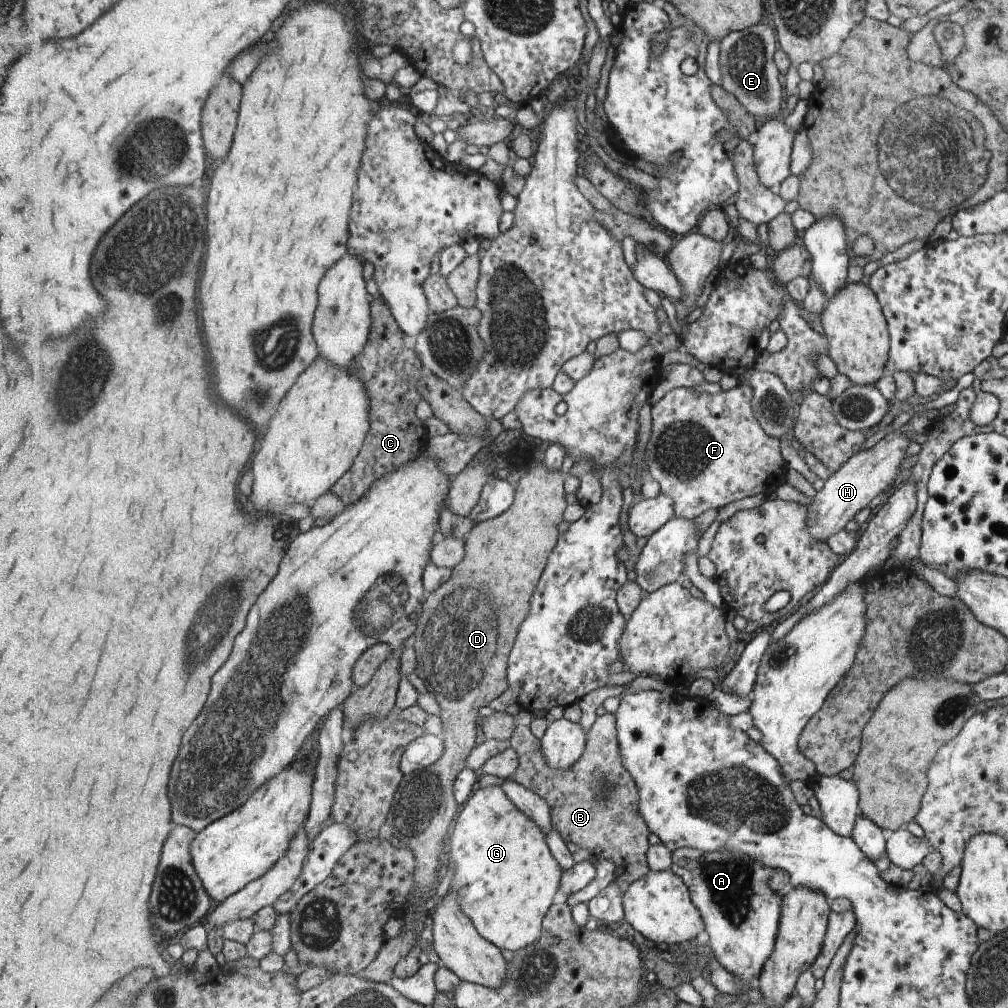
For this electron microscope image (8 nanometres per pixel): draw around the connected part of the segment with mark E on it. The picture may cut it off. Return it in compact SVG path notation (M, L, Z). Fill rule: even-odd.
M757 24L742 31L728 34L720 42L722 88L733 94L746 111L757 118L776 118L784 106L784 84L781 72L773 60L777 51L777 36L765 24Z

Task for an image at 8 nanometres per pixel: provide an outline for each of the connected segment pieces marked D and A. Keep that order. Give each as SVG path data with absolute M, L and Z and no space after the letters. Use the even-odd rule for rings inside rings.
M544 462L533 466L531 472L518 482L513 504L501 516L473 527L466 538L466 557L453 569L451 578L439 590L428 594L424 601L425 612L414 634L414 648L418 655L418 670L415 674L441 704L444 728L459 726L461 720L465 722L471 710L475 710L479 696L485 696L489 702L493 702L509 689L510 653L515 649L519 629L530 614L534 592L562 535L559 524L563 522L563 514L569 505L563 488L566 476L559 470L549 470ZM479 688L493 688L493 692L481 694Z
M694 848L675 850L671 869L687 883L695 906L703 914L709 943L717 954L716 963L743 982L743 994L759 988L763 967L775 950L781 926L781 902L785 893L775 892L769 884L775 870L729 850L710 853Z

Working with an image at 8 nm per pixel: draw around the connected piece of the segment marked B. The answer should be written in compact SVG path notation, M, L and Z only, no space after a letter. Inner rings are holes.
M529 709L516 715L518 726L511 739L511 747L517 752L520 764L510 779L539 794L550 806L552 823L561 832L565 842L573 842L578 848L590 851L593 858L605 858L615 865L614 881L623 894L633 882L650 873L647 852L649 832L639 808L639 789L631 772L623 764L623 754L618 742L615 714L597 716L589 730L587 754L582 754L571 768L557 770L547 764L542 740L531 731L534 716Z

